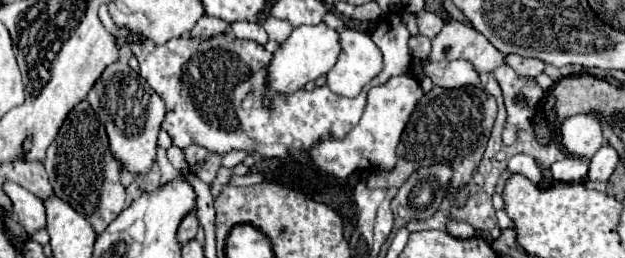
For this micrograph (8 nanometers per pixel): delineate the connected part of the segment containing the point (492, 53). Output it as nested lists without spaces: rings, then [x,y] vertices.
[[[449,21],[437,37],[431,39],[431,61],[465,59],[479,75],[491,73],[505,63],[505,55],[497,51],[477,29],[461,21]]]

